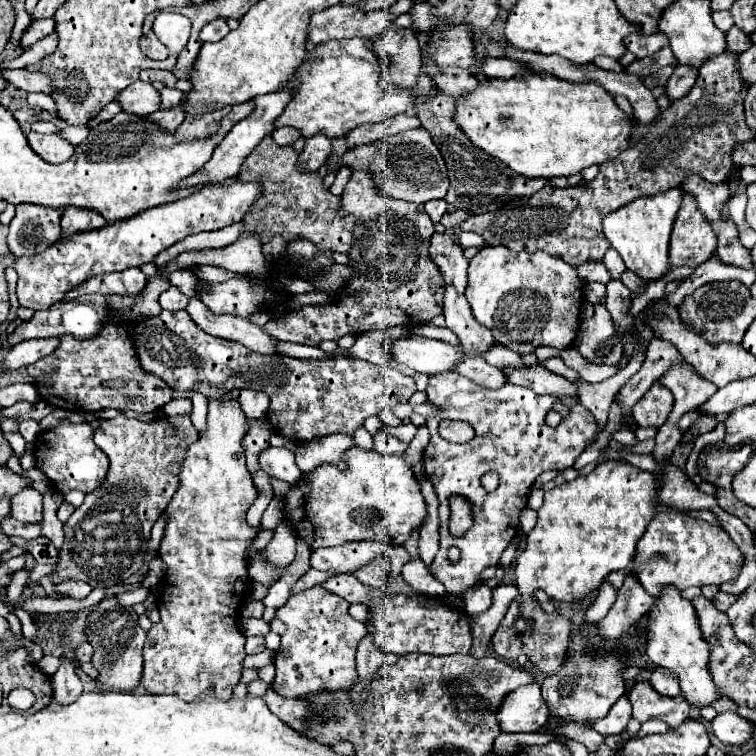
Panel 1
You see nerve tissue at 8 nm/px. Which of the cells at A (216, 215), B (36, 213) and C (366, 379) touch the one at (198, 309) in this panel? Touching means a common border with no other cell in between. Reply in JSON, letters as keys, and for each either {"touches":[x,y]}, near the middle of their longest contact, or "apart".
{"A":"apart","B":"apart","C":{"touches":[225,339]}}

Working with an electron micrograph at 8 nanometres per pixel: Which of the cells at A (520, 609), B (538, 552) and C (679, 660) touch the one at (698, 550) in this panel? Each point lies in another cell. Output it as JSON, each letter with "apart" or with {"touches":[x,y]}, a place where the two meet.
{"A":"apart","B":{"touches":[641,537]},"C":{"touches":[668,584]}}

